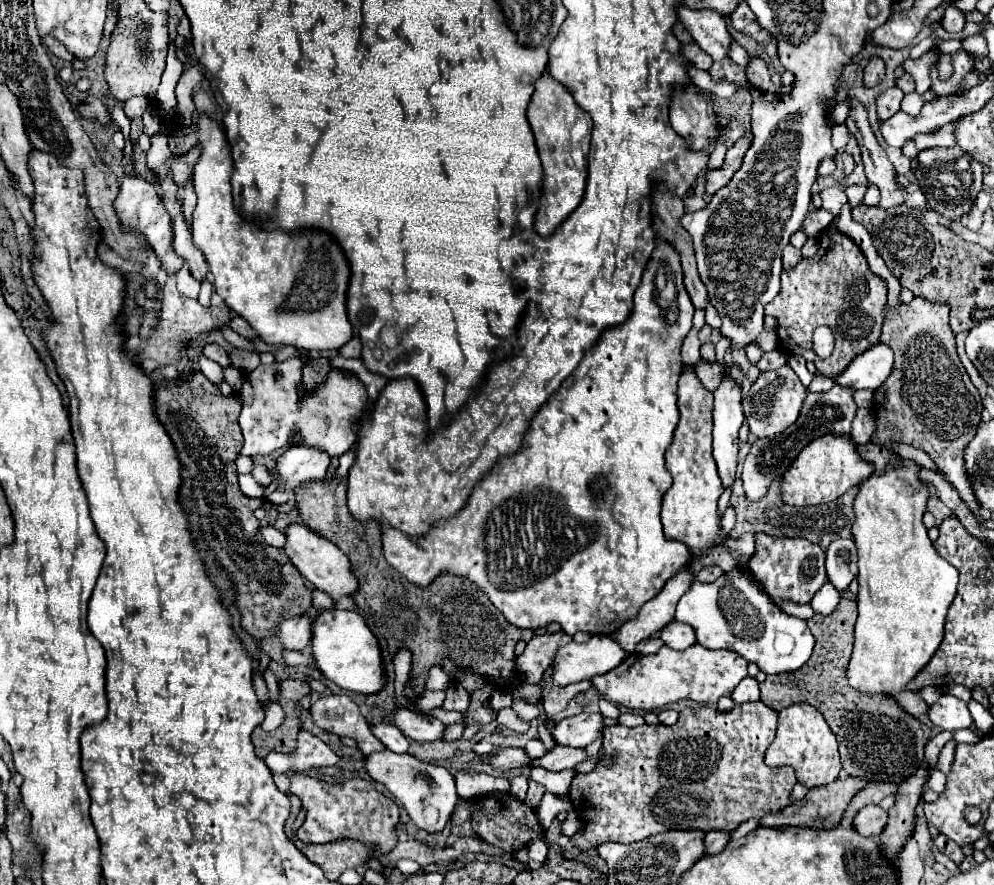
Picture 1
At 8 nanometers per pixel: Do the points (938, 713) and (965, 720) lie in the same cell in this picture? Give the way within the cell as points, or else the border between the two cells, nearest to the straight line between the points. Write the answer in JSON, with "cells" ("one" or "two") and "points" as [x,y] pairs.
{"cells":"one","points":[[950,716]]}

